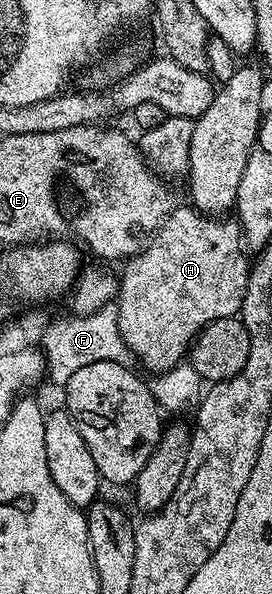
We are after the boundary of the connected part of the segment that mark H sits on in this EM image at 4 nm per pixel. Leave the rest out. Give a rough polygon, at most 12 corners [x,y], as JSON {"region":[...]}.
{"region":[[174,207],[119,272],[122,342],[150,374],[237,316],[236,219]]}

